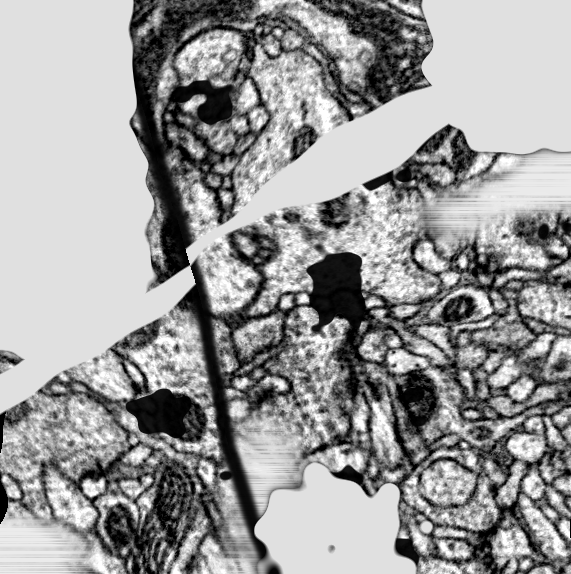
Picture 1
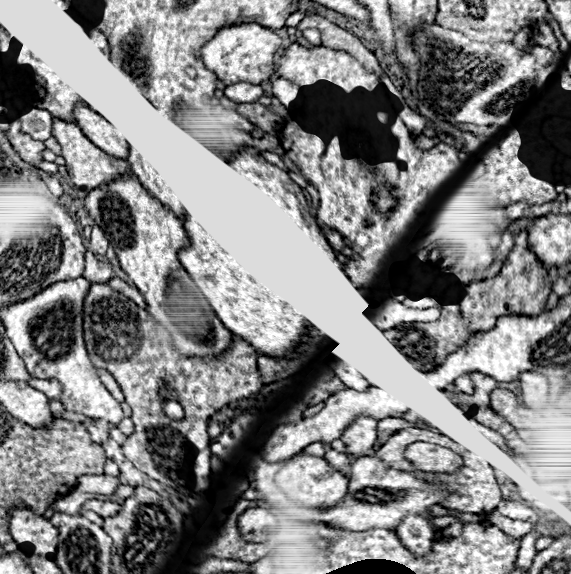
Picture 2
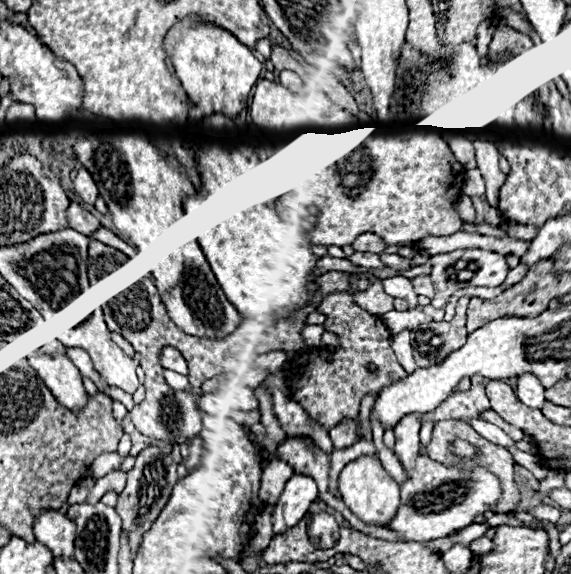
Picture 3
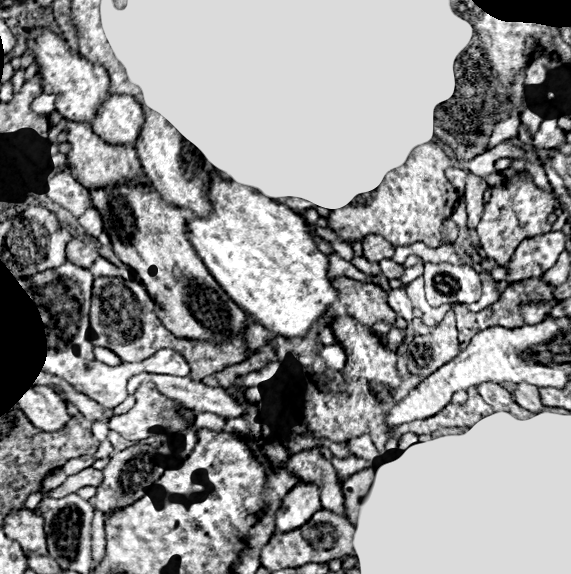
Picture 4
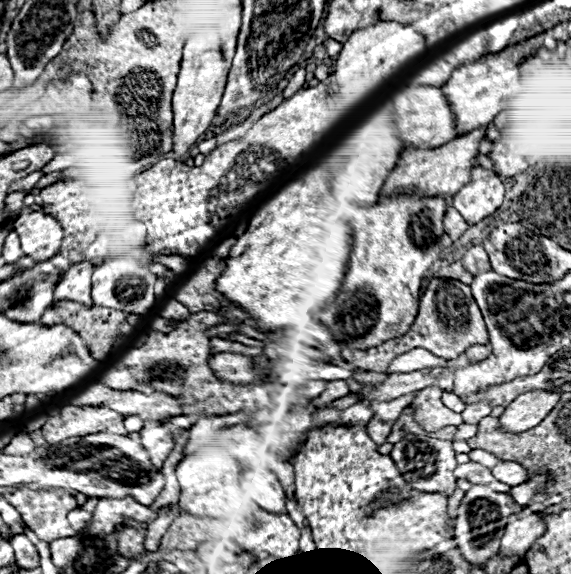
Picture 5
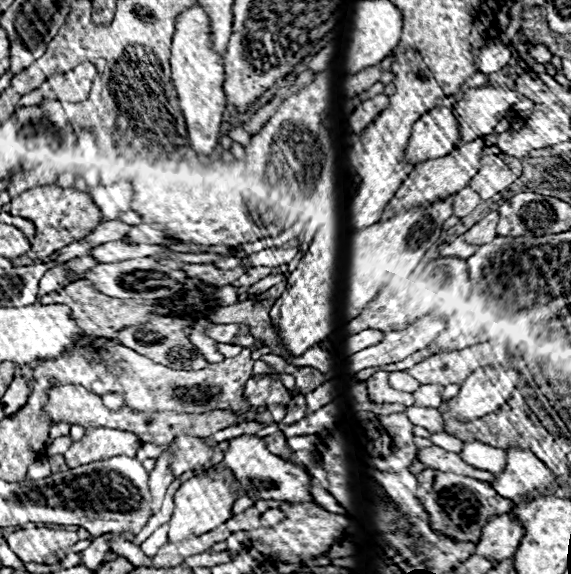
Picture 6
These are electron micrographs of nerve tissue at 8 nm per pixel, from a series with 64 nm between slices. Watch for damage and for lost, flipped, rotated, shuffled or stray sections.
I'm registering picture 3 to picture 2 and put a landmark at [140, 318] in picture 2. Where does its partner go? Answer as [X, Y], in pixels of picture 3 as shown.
[150, 294]

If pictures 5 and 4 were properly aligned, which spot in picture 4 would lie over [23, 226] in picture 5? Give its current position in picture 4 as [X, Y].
[561, 242]

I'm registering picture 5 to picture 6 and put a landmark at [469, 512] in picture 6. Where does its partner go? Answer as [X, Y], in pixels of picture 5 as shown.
[490, 519]

